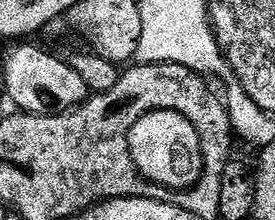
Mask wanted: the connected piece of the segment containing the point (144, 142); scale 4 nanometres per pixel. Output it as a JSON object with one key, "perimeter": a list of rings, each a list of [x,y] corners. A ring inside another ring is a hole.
{"perimeter":[[[157,109],[139,117],[129,132],[129,153],[137,169],[169,189],[190,189],[203,175],[203,151],[195,125],[174,109]]]}

